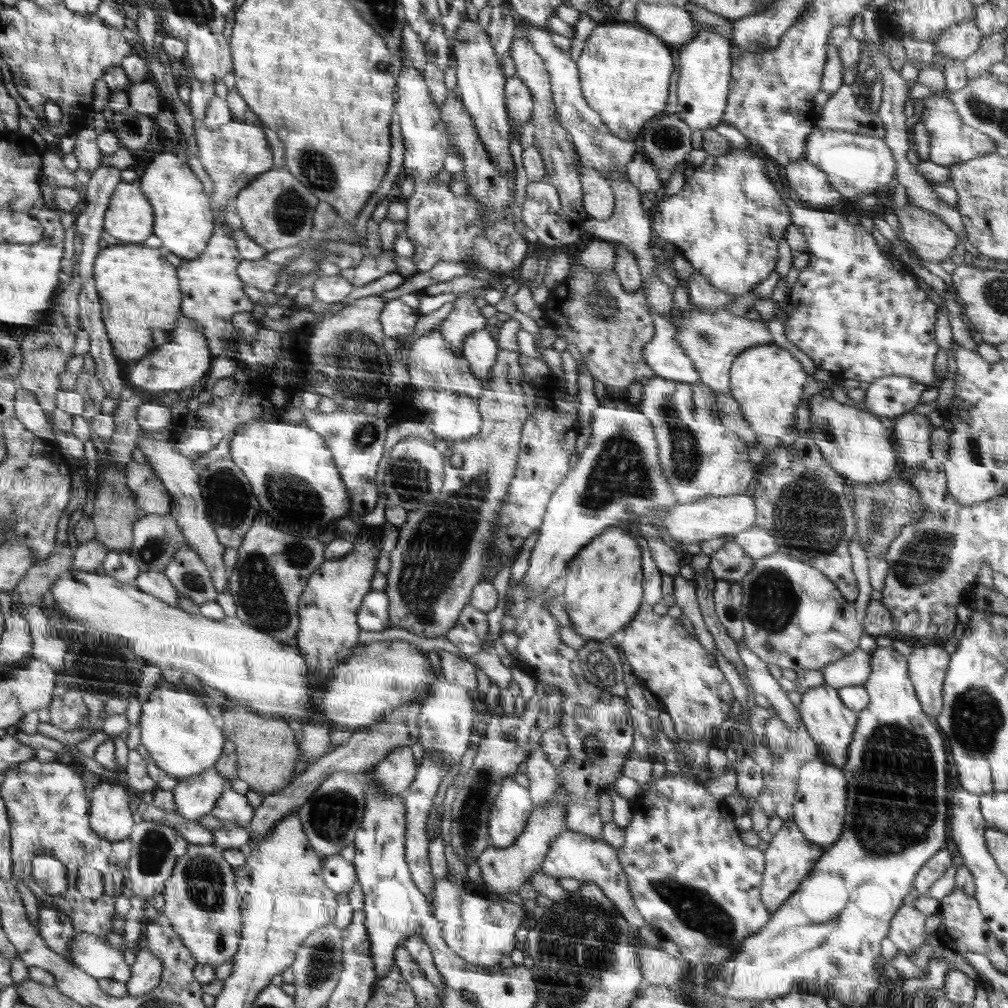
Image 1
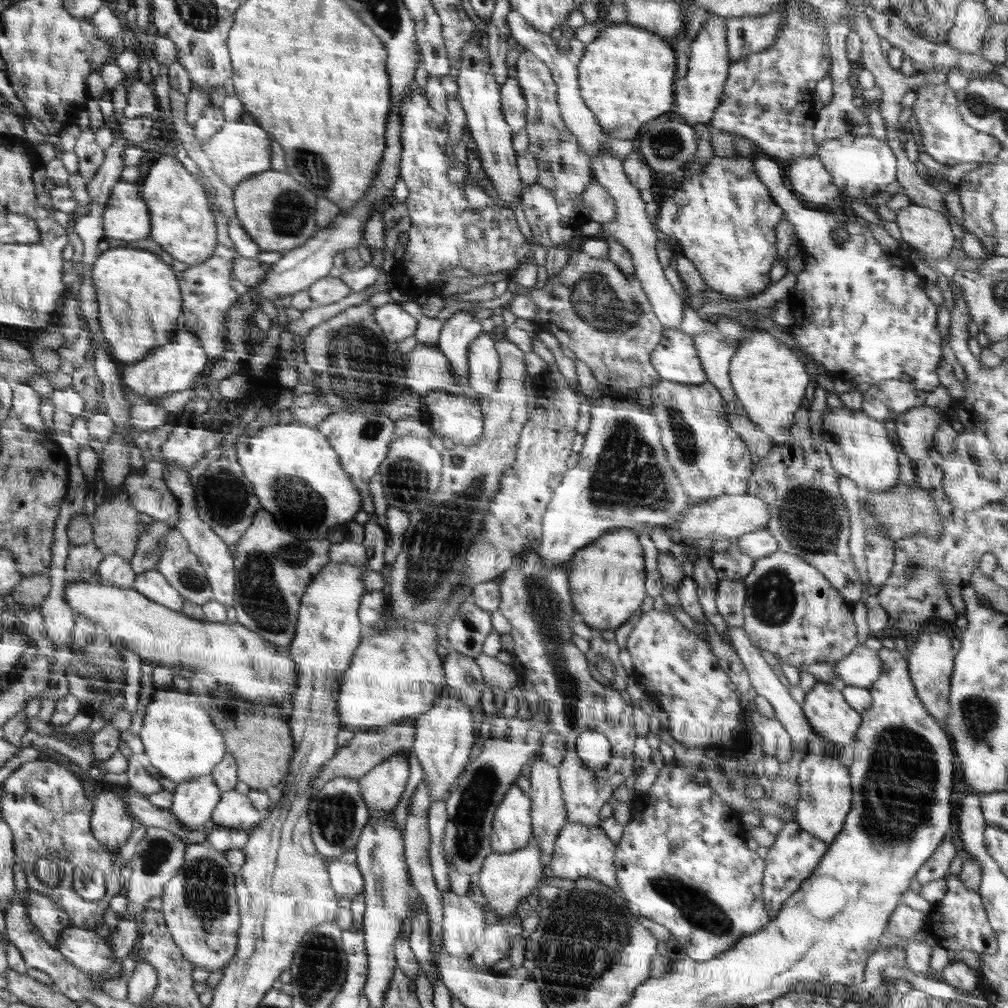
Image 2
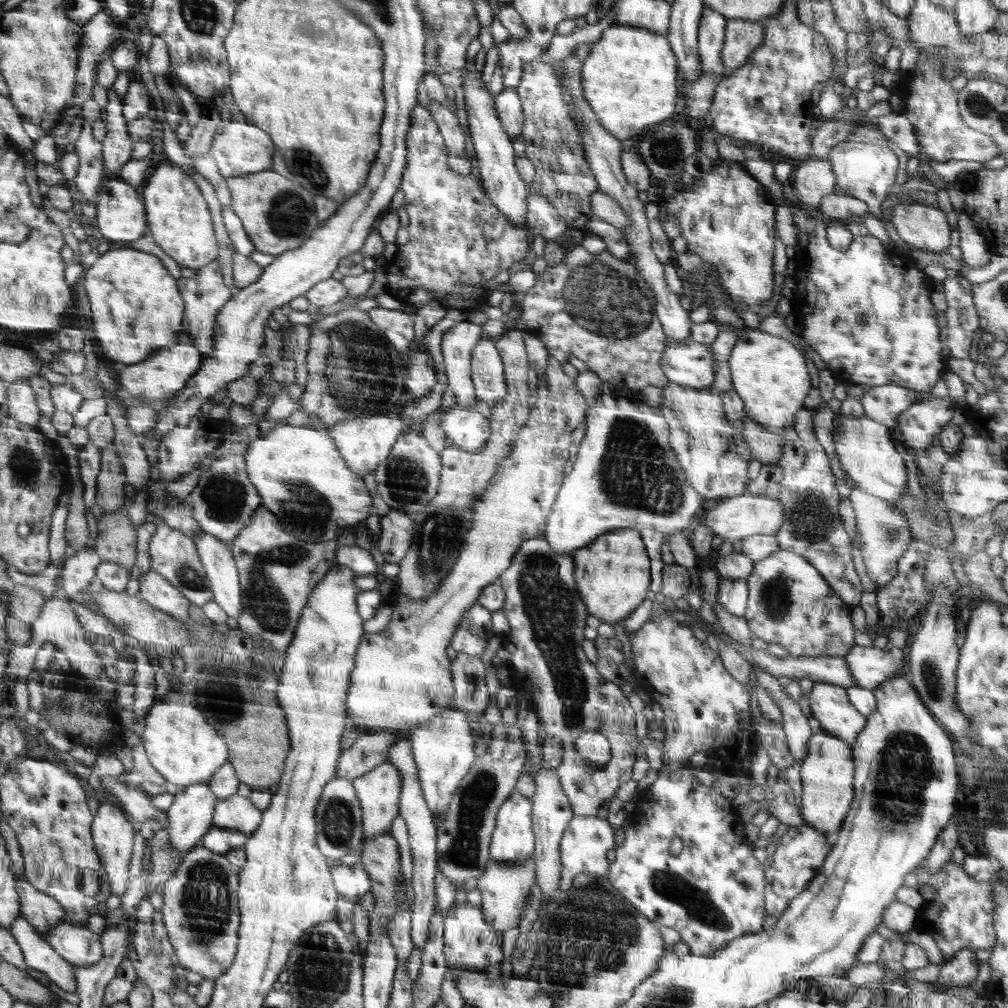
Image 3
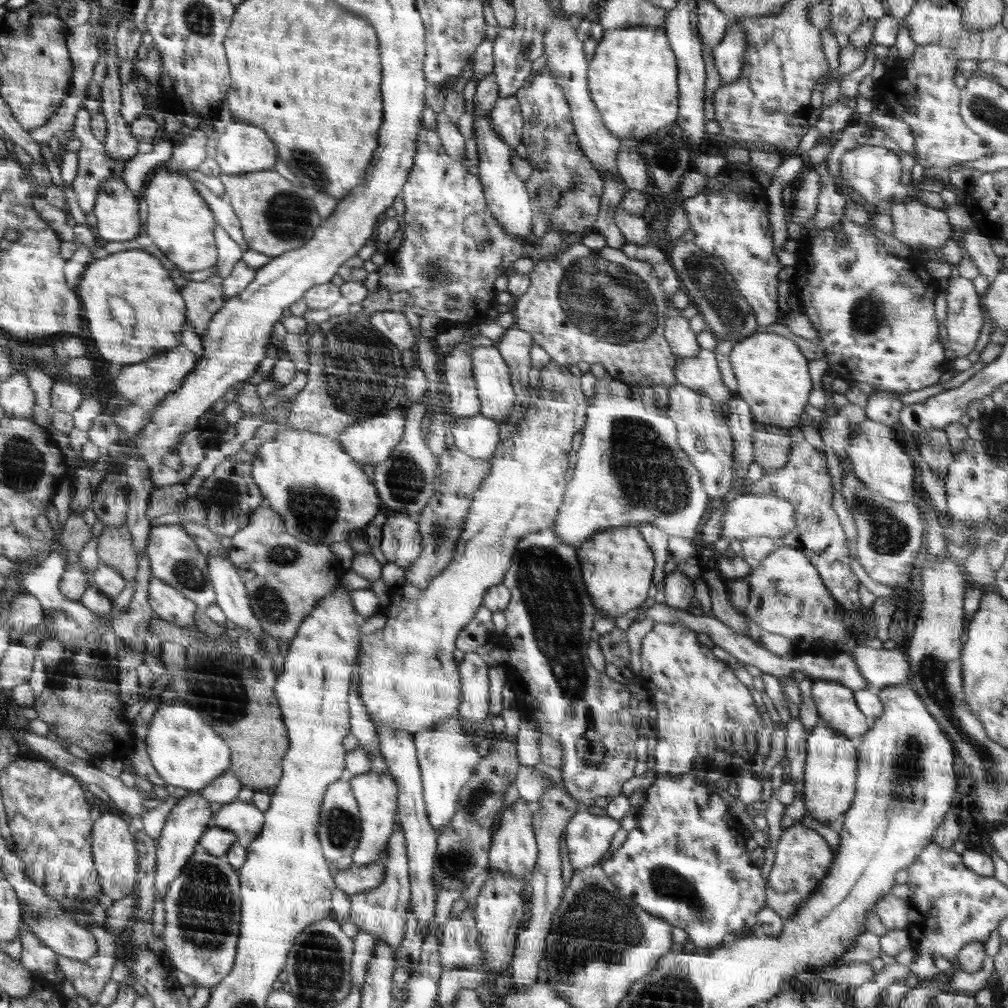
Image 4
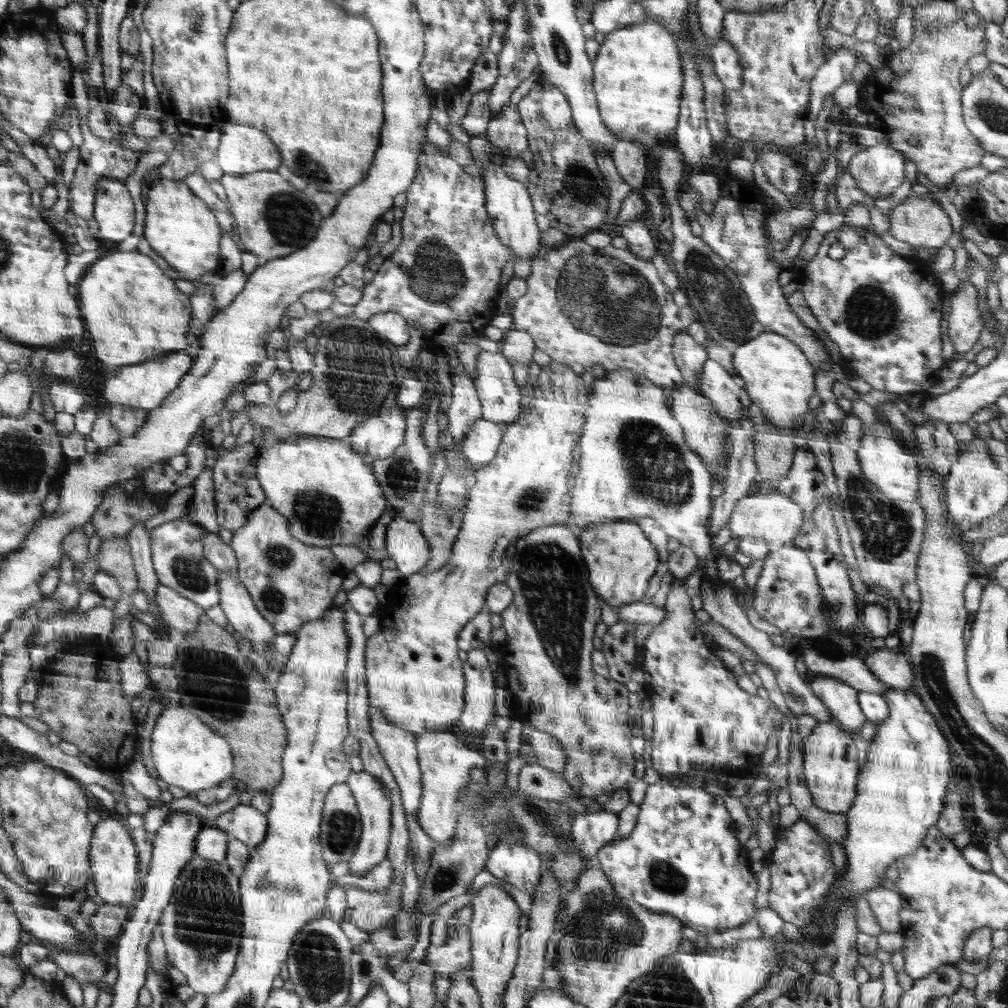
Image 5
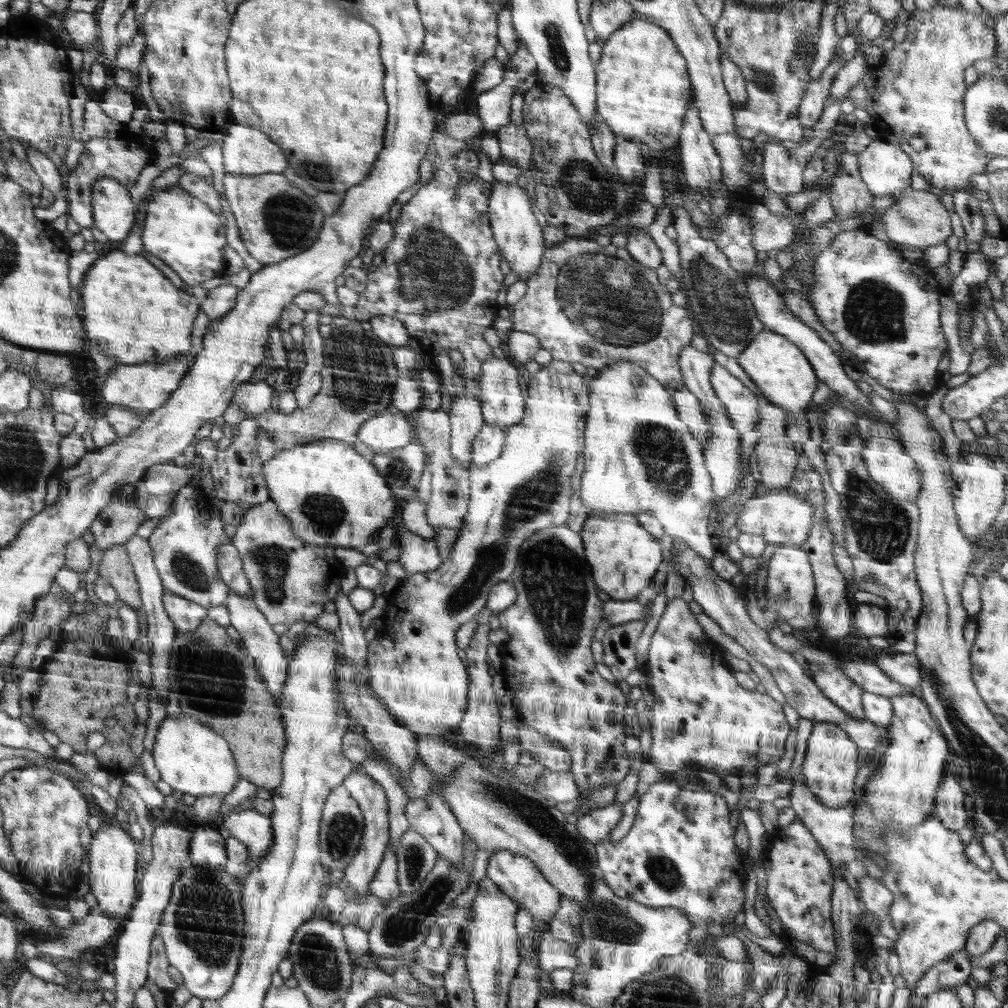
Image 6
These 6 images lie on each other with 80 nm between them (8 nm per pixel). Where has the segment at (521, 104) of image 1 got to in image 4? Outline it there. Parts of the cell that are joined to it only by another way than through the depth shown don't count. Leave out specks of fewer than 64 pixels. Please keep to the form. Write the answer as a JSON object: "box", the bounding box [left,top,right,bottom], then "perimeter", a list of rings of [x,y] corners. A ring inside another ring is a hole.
{"box":[489,95,525,153],"perimeter":[[[515,95],[499,98],[490,111],[489,118],[498,138],[506,142],[513,153],[519,145],[524,144],[525,122]]]}

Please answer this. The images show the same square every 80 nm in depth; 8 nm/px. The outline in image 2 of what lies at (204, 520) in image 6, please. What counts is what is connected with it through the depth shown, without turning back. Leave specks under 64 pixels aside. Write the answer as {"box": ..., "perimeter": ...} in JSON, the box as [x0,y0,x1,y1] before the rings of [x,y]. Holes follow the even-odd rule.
{"box":[156,528,213,605],"perimeter":[[[174,528],[160,539],[160,561],[156,570],[164,575],[185,600],[205,605],[212,601],[213,590],[196,554],[193,554],[186,539]]]}

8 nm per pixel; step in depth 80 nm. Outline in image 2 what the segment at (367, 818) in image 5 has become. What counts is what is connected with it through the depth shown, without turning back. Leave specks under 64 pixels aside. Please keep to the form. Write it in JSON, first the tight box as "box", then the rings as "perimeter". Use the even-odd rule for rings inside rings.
{"box":[358,753,410,819],"perimeter":[[[395,753],[377,765],[358,781],[370,817],[385,819],[393,814],[402,798],[410,766],[408,759],[400,753]]]}

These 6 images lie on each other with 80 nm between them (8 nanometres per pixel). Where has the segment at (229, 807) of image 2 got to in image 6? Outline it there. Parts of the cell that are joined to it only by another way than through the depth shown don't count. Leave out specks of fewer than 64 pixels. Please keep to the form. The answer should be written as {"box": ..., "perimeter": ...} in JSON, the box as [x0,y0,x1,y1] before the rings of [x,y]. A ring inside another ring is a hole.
{"box":[221,809,273,884],"perimeter":[[[256,809],[231,811],[224,815],[221,830],[227,837],[237,838],[240,842],[246,843],[249,850],[249,862],[234,874],[240,884],[254,865],[259,865],[269,853],[273,841],[272,819]]]}

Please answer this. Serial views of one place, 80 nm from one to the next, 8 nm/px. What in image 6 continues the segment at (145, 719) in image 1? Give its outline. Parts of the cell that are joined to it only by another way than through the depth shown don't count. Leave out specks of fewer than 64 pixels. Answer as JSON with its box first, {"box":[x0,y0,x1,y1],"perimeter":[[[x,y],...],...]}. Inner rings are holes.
{"box":[152,714,240,798],"perimeter":[[[184,714],[176,717],[168,715],[162,720],[156,732],[152,754],[160,780],[183,794],[195,797],[220,795],[224,798],[240,780],[232,747],[226,738],[213,728],[200,724],[198,719]]]}

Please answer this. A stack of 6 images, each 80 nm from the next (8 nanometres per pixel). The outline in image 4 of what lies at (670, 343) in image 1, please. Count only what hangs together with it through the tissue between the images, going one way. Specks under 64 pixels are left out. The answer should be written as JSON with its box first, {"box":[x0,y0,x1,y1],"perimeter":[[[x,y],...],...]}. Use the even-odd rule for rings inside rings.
{"box":[673,348,737,412],"perimeter":[[[700,348],[695,357],[676,359],[673,373],[676,374],[677,384],[708,395],[722,405],[724,412],[725,404],[737,395],[735,389],[728,387],[728,381],[721,378],[720,364],[710,350]]]}

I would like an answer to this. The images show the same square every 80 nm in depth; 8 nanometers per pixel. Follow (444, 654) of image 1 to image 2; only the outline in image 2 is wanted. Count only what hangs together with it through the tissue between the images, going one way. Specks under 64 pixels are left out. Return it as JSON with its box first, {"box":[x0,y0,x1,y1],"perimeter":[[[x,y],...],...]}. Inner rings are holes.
{"box":[445,650,485,708],"perimeter":[[[451,650],[445,656],[445,681],[470,708],[481,704],[485,680],[473,658]]]}

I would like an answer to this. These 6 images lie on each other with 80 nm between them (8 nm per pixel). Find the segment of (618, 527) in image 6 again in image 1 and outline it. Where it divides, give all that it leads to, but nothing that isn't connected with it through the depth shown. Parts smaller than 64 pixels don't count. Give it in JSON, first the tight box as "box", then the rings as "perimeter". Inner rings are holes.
{"box":[561,530,642,641],"perimeter":[[[606,530],[596,539],[589,542],[578,555],[569,563],[569,568],[563,577],[561,591],[564,595],[564,607],[570,616],[574,633],[594,641],[608,640],[614,632],[624,630],[626,624],[639,612],[638,606],[642,604],[642,570],[640,566],[640,548],[636,540],[630,536],[632,530]]]}

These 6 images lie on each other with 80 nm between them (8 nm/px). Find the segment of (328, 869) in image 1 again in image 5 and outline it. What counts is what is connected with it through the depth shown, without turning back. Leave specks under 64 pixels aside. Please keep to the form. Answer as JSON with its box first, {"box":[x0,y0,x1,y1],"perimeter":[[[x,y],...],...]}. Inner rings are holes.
{"box":[336,859,394,891],"perimeter":[[[388,859],[379,862],[372,870],[365,875],[356,876],[346,874],[336,878],[336,884],[340,887],[345,885],[359,888],[366,891],[379,891],[388,889],[394,882],[394,866]]]}

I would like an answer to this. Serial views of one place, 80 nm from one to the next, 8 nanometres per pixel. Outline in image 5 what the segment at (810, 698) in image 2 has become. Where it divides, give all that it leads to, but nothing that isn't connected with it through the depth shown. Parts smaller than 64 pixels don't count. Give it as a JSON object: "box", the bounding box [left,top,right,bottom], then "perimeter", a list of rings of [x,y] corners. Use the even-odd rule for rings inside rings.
{"box":[809,676,867,735],"perimeter":[[[811,676],[809,686],[829,710],[832,722],[852,735],[859,732],[867,718],[861,711],[858,693],[853,686],[831,676]]]}

